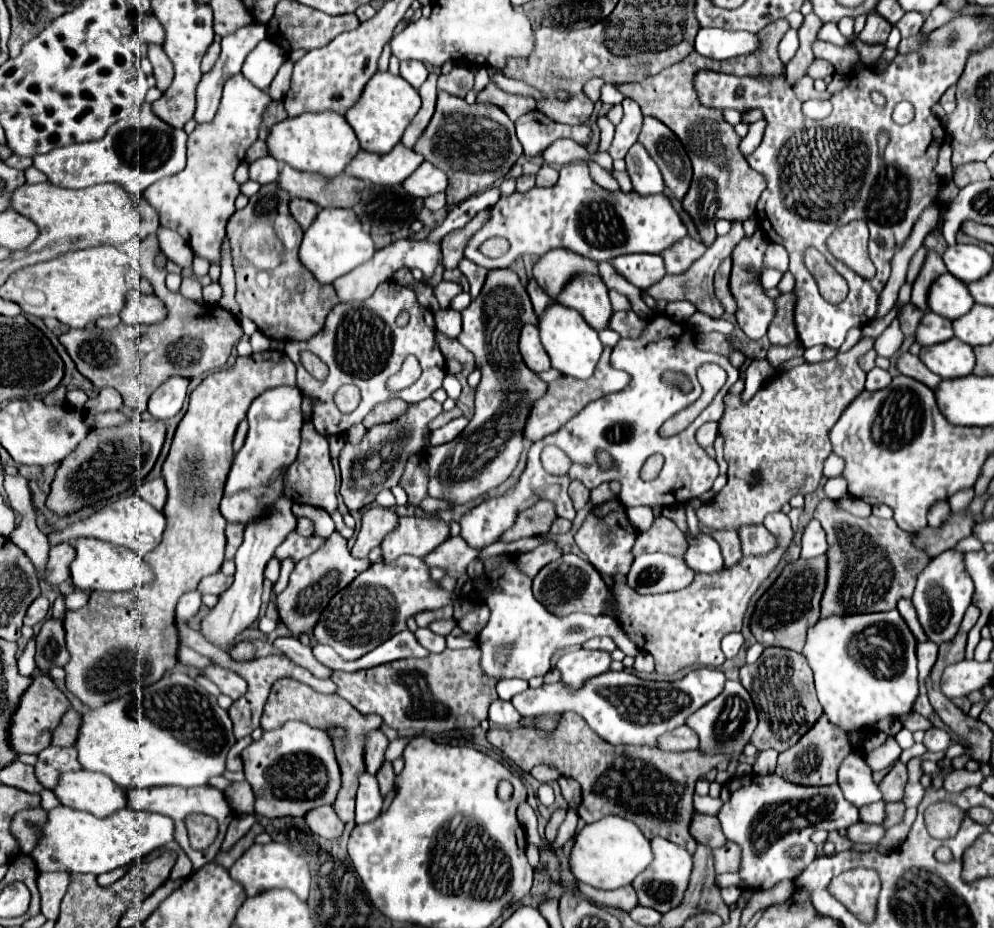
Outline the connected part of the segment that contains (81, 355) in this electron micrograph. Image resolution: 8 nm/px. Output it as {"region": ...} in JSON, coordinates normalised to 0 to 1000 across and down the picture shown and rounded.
{"region":[[[147,256],[147,261],[141,263],[141,269],[141,287],[145,291],[145,300],[155,306],[155,317],[161,323],[169,323],[169,341],[155,351],[119,349],[113,356],[72,353],[60,362],[60,369],[66,373],[78,401],[97,418],[111,416],[121,422],[125,438],[137,444],[147,444],[151,425],[169,407],[197,407],[215,397],[223,397],[233,379],[233,373],[243,364],[243,353],[239,349],[239,343],[219,328],[193,325],[183,317],[171,315],[167,310],[167,291],[159,291],[159,287],[155,287],[155,274],[161,269],[159,256]]]}

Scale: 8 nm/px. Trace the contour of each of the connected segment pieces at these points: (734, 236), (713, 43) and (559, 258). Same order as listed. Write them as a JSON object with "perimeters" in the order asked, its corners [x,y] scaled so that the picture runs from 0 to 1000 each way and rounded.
{"perimeters":[[[[736,237],[736,248],[730,252],[730,254],[722,254],[718,265],[710,269],[710,274],[700,280],[694,291],[690,291],[688,295],[682,295],[682,297],[668,297],[664,304],[660,304],[658,308],[650,310],[646,317],[652,317],[656,319],[658,323],[670,323],[670,325],[678,325],[678,323],[694,323],[704,336],[716,341],[716,343],[722,343],[728,338],[728,332],[726,328],[720,323],[718,319],[718,293],[722,289],[722,284],[736,272],[736,267],[748,256],[748,248],[746,248],[746,239],[744,237]]],[[[706,30],[700,37],[700,56],[720,65],[757,58],[765,52],[763,39],[755,34],[732,34],[726,30]]],[[[553,269],[537,284],[537,300],[545,308],[545,313],[557,323],[563,313],[569,308],[569,304],[581,295],[581,293],[594,293],[602,295],[602,284],[598,280],[586,278],[584,274],[577,274],[573,269]]]]}

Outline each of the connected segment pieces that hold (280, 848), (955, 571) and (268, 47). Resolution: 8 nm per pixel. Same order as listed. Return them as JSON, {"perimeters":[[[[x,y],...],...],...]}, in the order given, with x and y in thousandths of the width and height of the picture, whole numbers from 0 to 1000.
{"perimeters":[[[[272,907],[272,909],[254,909],[231,935],[231,944],[241,950],[247,959],[249,966],[264,963],[274,957],[290,957],[294,959],[302,970],[310,968],[312,961],[312,938],[310,931],[304,922],[294,918],[290,912],[282,907]]],[[[952,593],[952,595],[944,597],[942,601],[938,601],[934,606],[934,610],[924,619],[922,636],[918,640],[918,651],[922,655],[924,670],[930,677],[934,690],[938,690],[942,694],[948,694],[948,692],[954,692],[956,688],[960,688],[960,683],[964,681],[964,675],[968,670],[968,664],[978,649],[980,629],[978,629],[976,619],[970,612],[968,597],[970,595]]],[[[264,43],[247,60],[243,80],[247,84],[252,84],[252,88],[256,93],[260,93],[262,97],[270,97],[272,88],[276,86],[280,73],[286,69],[286,65],[288,65],[288,54],[284,54],[282,50],[276,50],[276,45],[272,45],[272,43]]]]}

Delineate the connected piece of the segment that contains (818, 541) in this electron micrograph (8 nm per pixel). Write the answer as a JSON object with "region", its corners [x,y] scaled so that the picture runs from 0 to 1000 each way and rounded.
{"region":[[[817,559],[811,567],[807,577],[807,601],[819,601],[831,597],[833,584],[826,565]]]}

